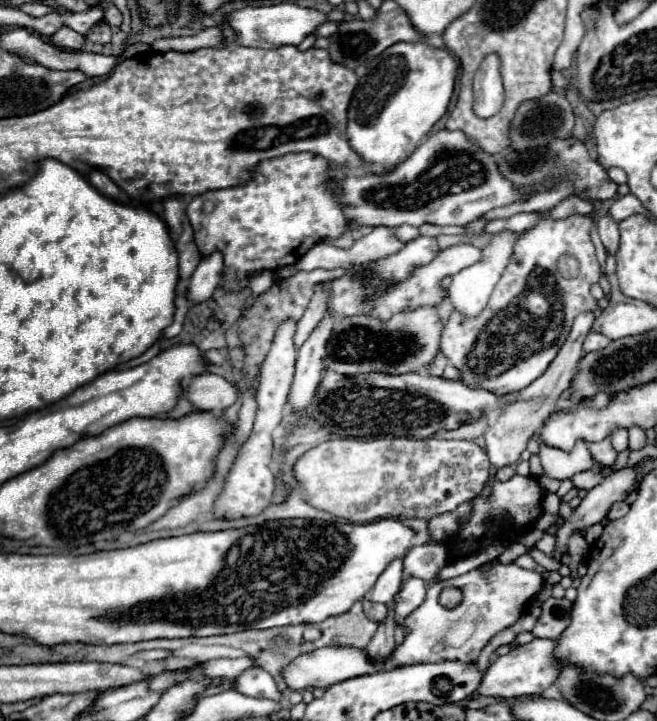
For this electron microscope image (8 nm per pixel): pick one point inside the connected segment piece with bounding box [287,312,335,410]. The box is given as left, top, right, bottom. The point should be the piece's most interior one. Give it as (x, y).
(309, 368)

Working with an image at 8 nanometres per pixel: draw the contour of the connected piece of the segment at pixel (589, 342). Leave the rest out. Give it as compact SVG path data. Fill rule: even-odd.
M589 332L587 338L585 338L585 342L583 342L583 350L585 350L585 352L595 352L595 350L605 348L609 342L611 342L611 340L609 340L607 336L603 336L603 334L595 334L595 332Z

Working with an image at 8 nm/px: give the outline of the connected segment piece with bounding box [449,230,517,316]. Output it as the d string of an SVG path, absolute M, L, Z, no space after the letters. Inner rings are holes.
M509 230L493 234L489 244L481 250L481 254L483 254L481 260L477 264L469 266L467 270L461 270L459 274L453 276L451 286L449 286L449 298L459 312L463 312L467 316L475 316L475 314L479 314L479 310L483 310L483 306L487 304L487 298L491 296L491 290L495 288L495 282L499 280L499 274L503 274L503 270L513 254L515 240L517 240L517 234L509 232Z

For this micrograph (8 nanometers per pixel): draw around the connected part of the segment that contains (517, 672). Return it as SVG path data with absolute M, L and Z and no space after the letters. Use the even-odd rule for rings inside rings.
M535 638L529 644L511 648L509 654L499 656L487 668L477 692L481 696L489 696L489 698L521 698L521 696L541 694L547 686L551 686L555 682L555 678L559 676L559 670L563 668L563 662L555 658L555 646L557 646L555 640Z

